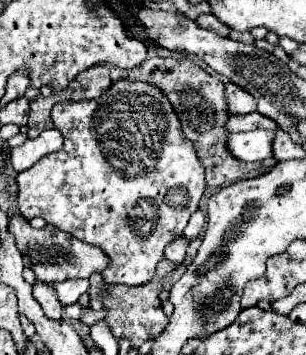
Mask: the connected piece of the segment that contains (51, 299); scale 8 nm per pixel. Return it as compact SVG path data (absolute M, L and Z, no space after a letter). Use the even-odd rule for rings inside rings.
M35 283L33 285L33 295L41 303L41 307L43 307L43 311L45 311L45 315L49 319L53 319L53 321L61 321L63 319L63 307L61 307L55 291L49 285Z

